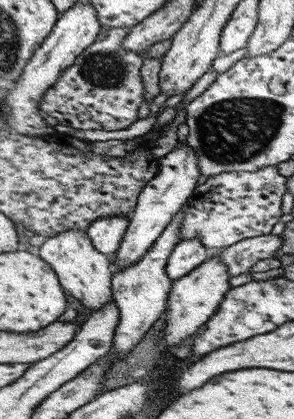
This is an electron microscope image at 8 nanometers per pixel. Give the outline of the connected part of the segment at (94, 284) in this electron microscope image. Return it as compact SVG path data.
M71 228L47 238L41 244L41 252L37 252L37 256L41 256L41 260L45 260L53 269L65 294L79 300L87 310L99 310L103 304L111 302L110 278L113 273L111 264L105 254L97 252L91 246L91 240L87 238L85 229Z

